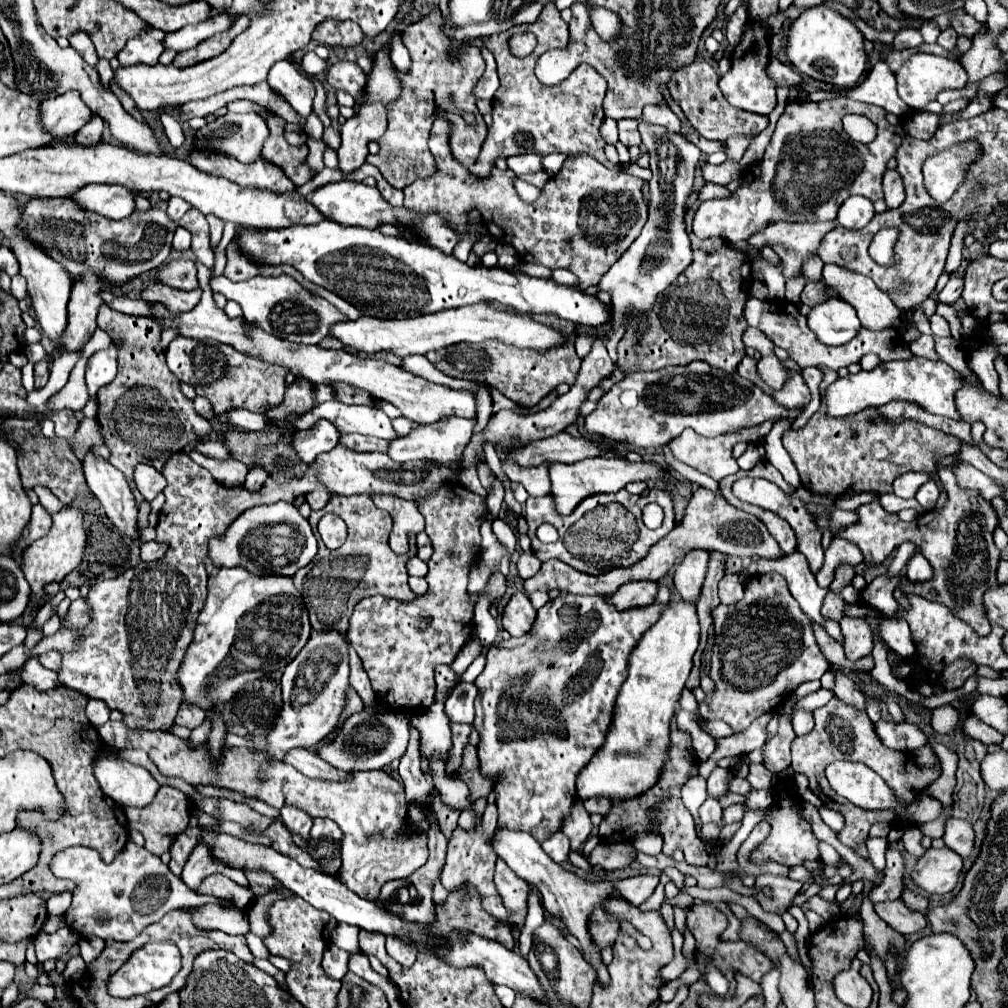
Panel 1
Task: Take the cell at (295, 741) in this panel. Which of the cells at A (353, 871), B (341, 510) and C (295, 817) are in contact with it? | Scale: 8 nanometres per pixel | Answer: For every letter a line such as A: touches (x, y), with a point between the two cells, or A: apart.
A: touches (272, 760)
B: touches (331, 630)
C: apart

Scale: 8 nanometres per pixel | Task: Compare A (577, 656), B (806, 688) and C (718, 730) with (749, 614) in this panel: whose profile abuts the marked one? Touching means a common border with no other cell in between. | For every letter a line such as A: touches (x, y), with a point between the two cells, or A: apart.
A: apart
B: touches (802, 683)
C: touches (722, 720)

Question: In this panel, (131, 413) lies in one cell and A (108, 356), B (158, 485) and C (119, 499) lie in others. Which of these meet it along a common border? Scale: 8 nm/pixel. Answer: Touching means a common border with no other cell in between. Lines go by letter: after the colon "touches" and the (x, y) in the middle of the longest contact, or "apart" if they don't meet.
A: touches (118, 365)
B: touches (134, 479)
C: touches (129, 488)

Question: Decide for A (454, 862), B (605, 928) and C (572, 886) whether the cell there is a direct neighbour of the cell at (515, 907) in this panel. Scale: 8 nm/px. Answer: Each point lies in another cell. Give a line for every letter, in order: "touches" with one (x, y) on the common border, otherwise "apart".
A: touches (499, 893)
B: apart
C: touches (514, 871)

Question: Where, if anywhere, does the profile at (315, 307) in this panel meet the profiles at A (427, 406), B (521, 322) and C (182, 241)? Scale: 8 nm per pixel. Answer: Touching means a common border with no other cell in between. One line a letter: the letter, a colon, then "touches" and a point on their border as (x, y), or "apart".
A: touches (275, 336)
B: touches (336, 322)
C: apart

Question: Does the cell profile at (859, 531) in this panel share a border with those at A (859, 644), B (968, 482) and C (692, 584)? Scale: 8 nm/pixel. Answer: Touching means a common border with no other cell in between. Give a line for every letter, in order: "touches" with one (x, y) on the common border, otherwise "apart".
A: apart
B: touches (967, 489)
C: apart

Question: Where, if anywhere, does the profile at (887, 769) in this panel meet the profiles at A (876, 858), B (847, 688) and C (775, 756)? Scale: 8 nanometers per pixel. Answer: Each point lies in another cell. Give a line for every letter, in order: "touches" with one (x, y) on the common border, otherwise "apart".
A: touches (866, 848)
B: touches (848, 704)
C: touches (790, 750)

